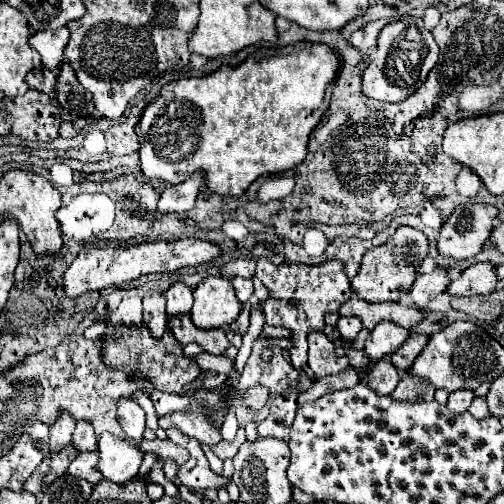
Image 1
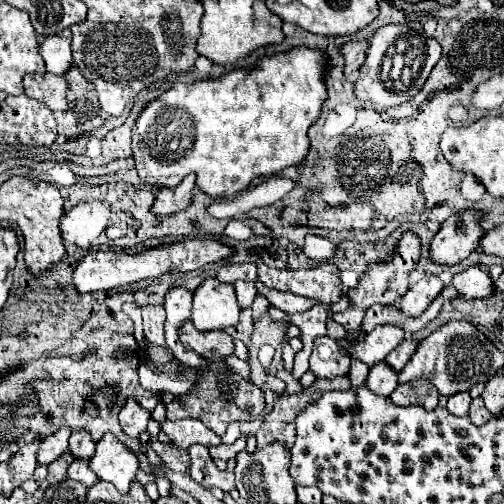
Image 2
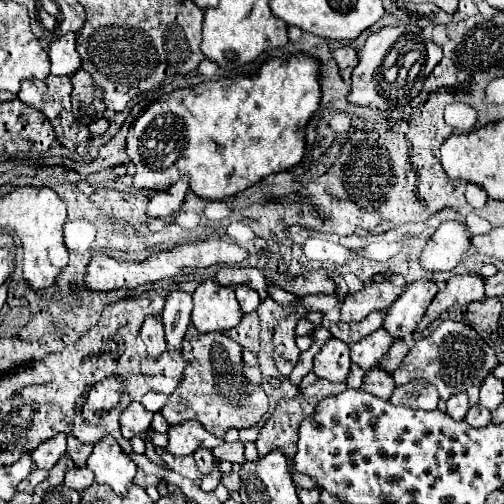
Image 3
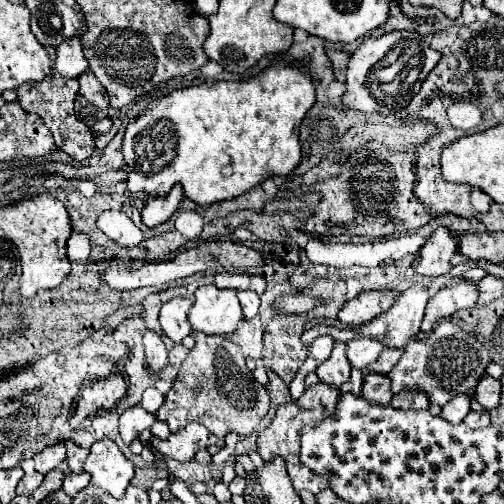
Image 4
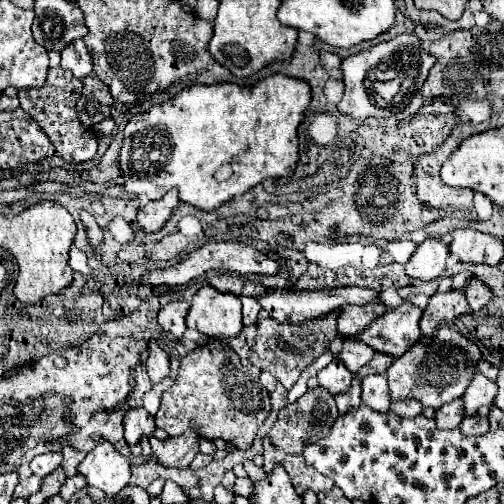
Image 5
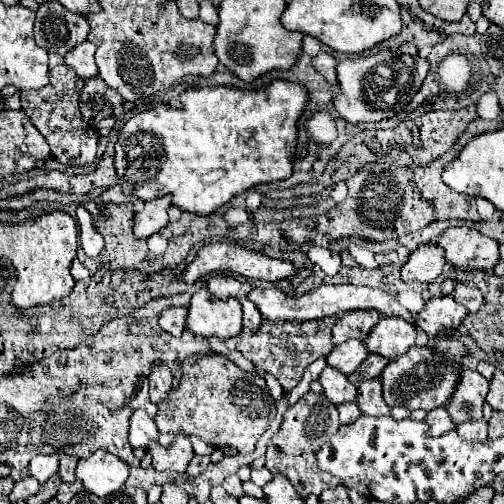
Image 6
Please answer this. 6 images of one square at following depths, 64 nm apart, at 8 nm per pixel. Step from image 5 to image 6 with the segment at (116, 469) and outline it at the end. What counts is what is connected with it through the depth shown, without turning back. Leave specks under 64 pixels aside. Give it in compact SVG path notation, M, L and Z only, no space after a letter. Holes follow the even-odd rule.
M96 450L88 460L80 460L76 478L84 482L84 488L96 496L110 496L120 490L130 474L130 466L108 450Z

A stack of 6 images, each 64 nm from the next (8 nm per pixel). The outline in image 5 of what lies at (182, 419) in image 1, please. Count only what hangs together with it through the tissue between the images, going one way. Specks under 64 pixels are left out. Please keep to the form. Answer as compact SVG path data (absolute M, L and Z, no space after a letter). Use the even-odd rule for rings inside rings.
M196 430L196 432L184 432L184 434L174 436L174 438L166 438L166 440L158 440L152 436L150 444L152 444L154 456L162 464L188 468L190 462L194 460L194 456L200 452L202 438L204 436L200 436L200 430Z

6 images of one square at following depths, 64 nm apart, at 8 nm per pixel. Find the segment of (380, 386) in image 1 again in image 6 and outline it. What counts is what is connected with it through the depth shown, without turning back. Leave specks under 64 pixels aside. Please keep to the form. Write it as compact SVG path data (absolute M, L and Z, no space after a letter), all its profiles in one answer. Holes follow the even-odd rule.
M370 378L358 384L358 396L356 396L360 410L368 416L388 416L390 408L384 404L380 378Z

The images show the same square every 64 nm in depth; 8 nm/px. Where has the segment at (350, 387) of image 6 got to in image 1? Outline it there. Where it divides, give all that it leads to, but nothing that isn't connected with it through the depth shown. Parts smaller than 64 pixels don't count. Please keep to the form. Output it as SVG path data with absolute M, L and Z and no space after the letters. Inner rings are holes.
M324 332L308 334L308 366L312 368L316 378L324 378L330 374L338 374L348 366L346 356L336 356L334 344L328 340Z

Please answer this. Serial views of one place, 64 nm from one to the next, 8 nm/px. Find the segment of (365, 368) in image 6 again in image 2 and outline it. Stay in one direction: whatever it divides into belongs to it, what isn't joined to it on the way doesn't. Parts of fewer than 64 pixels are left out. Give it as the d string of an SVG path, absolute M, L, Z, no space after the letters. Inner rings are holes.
M408 338L408 340L404 340L386 360L388 360L388 364L392 364L392 368L396 370L396 372L400 372L406 364L408 364L408 360L412 358L412 354L416 352L416 348L418 348L418 340L416 338Z

